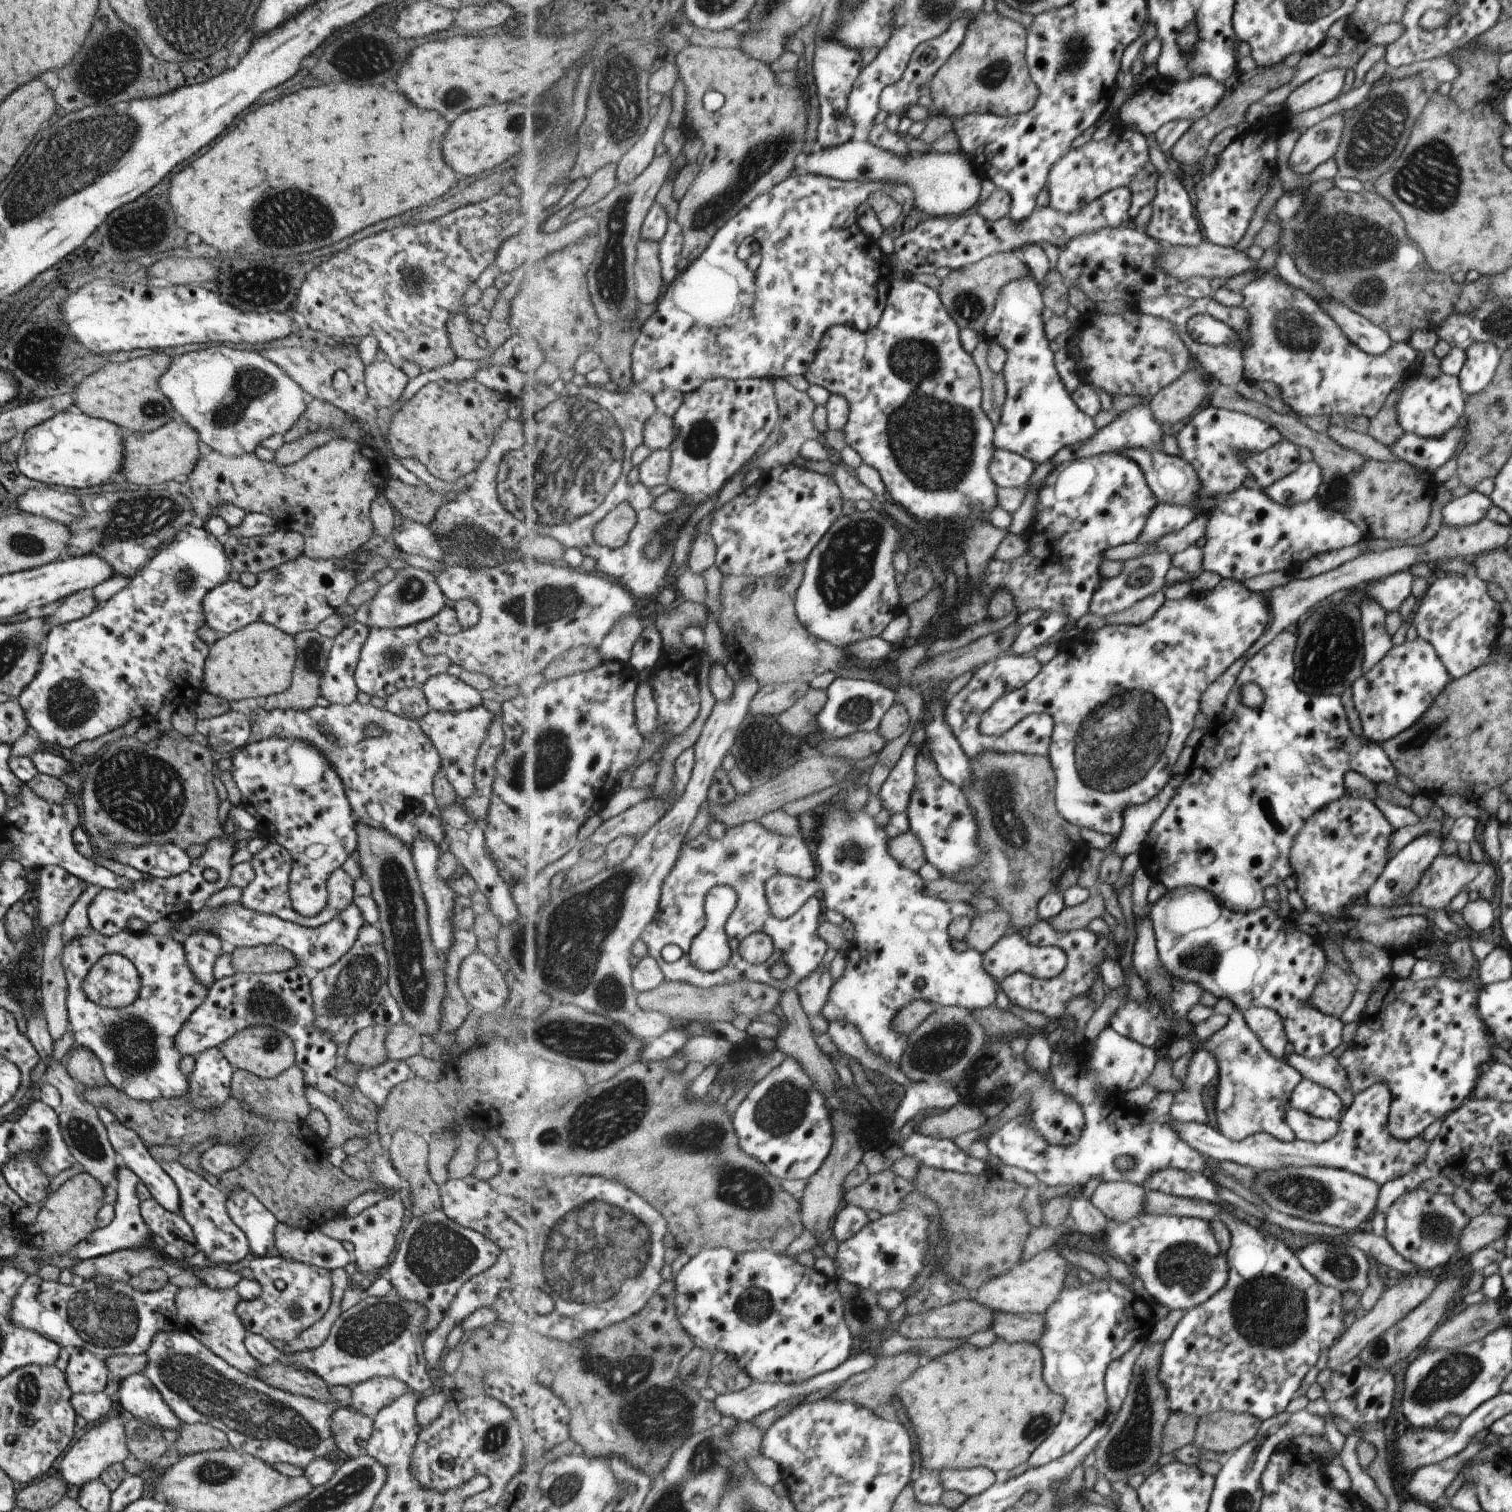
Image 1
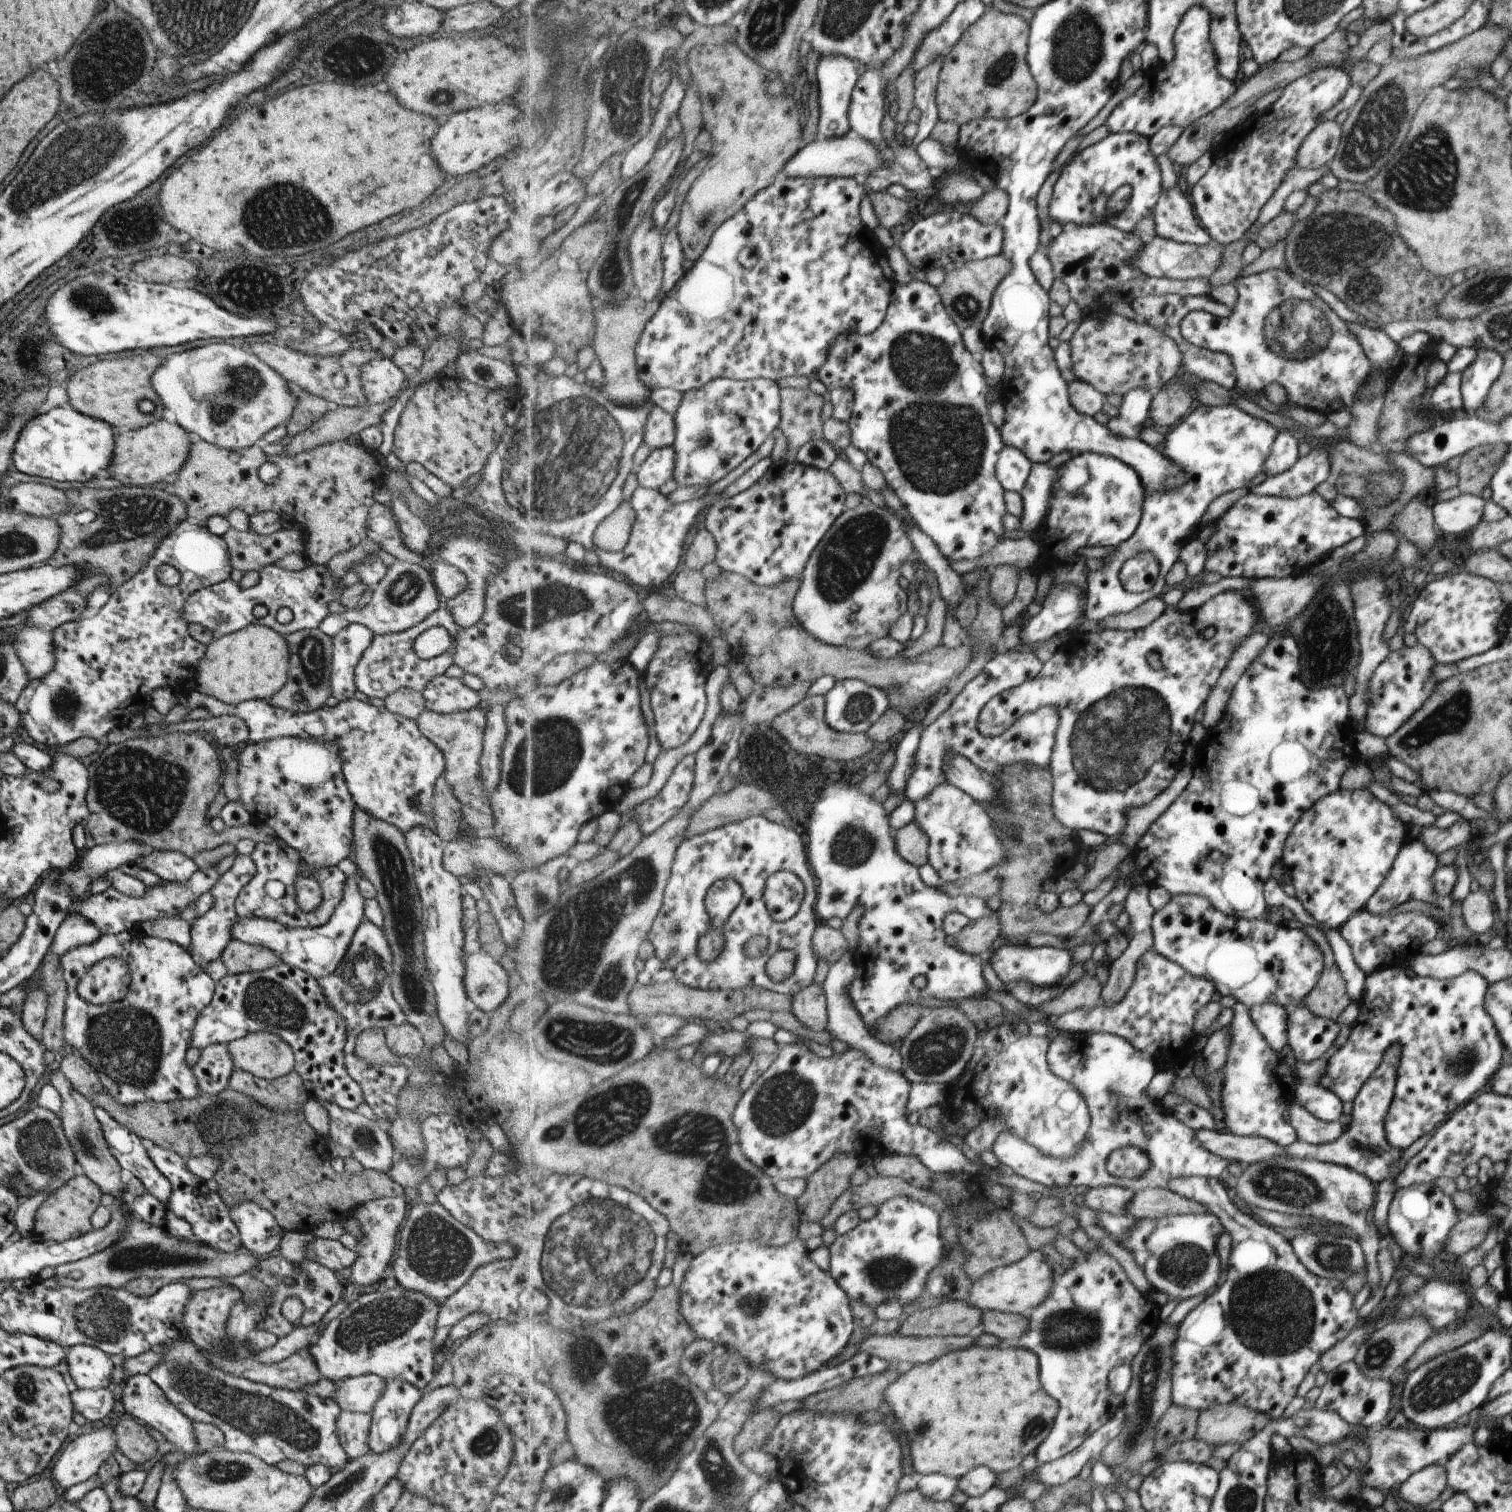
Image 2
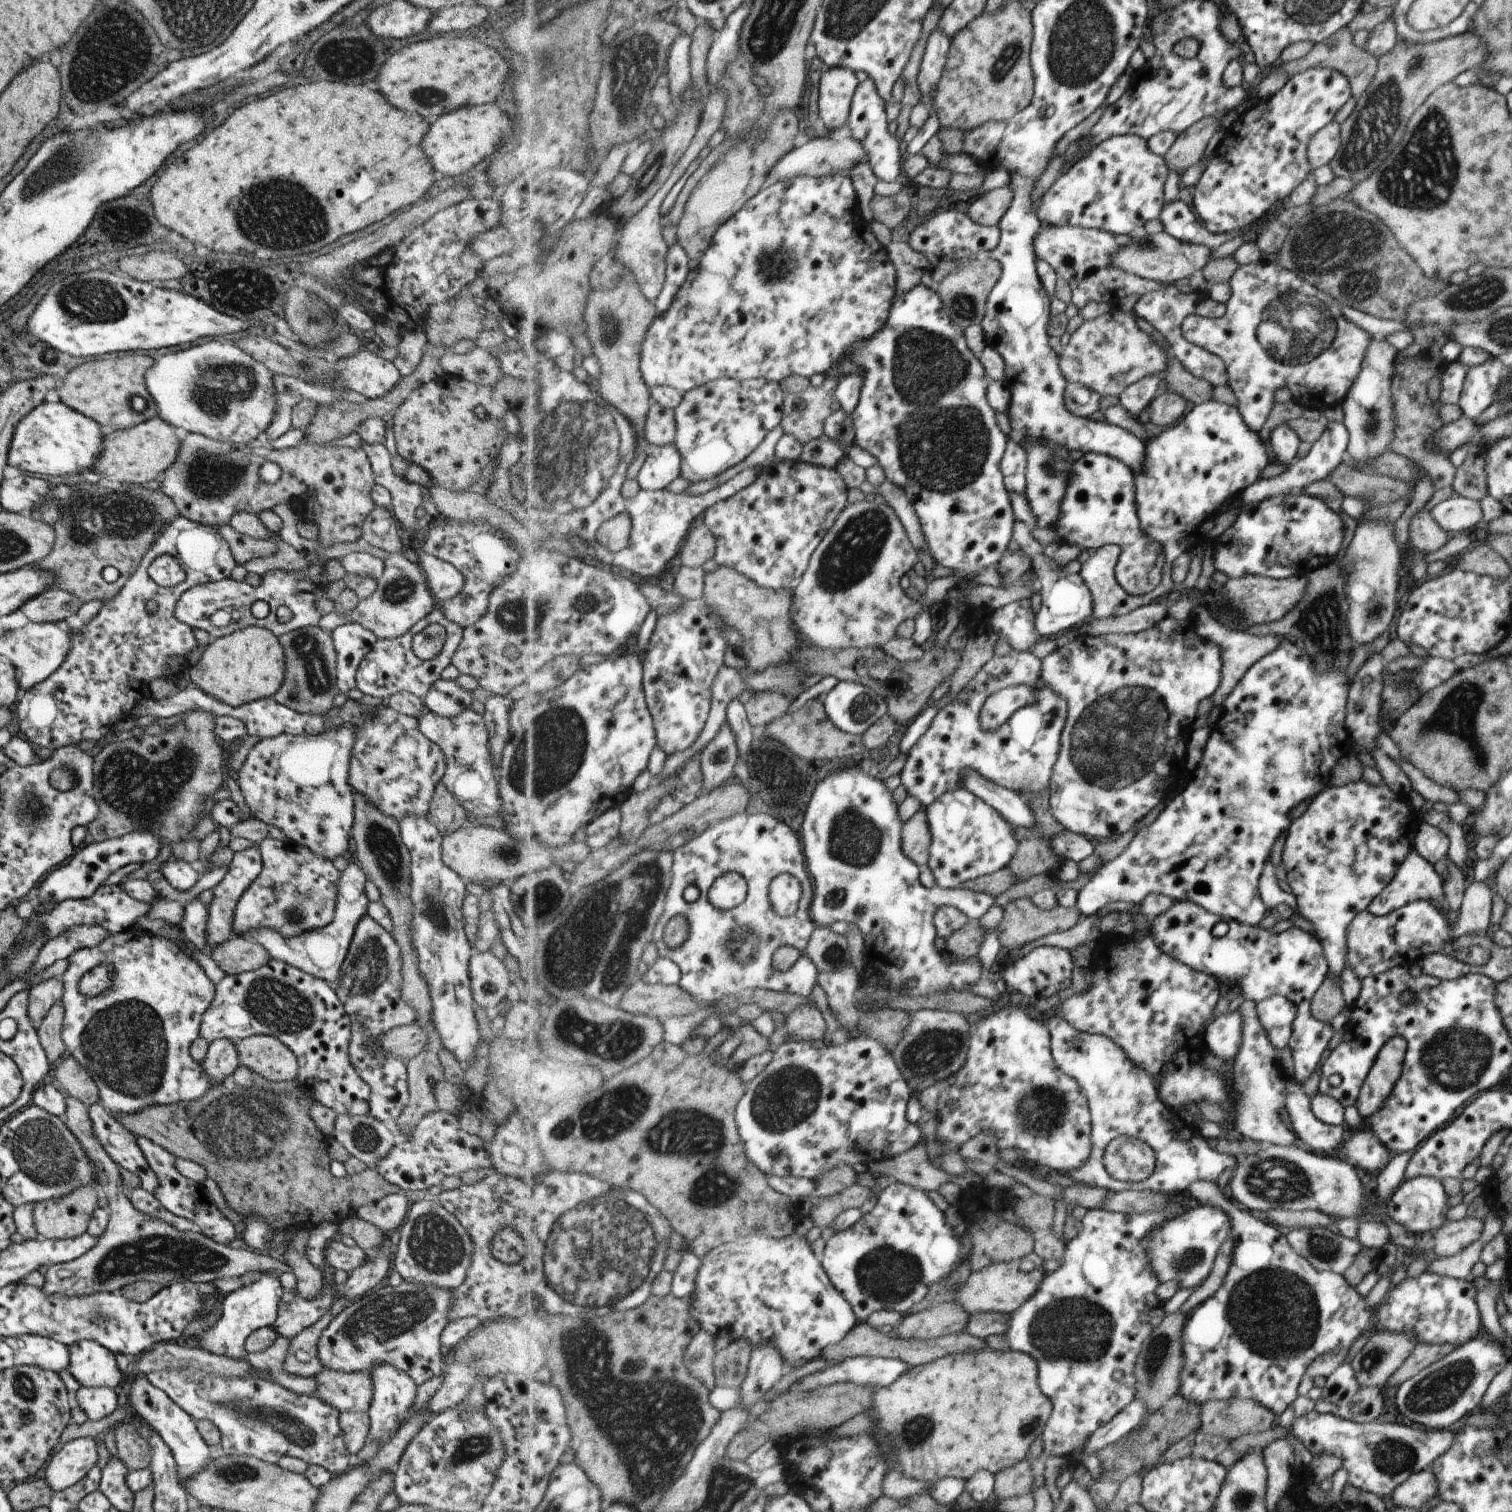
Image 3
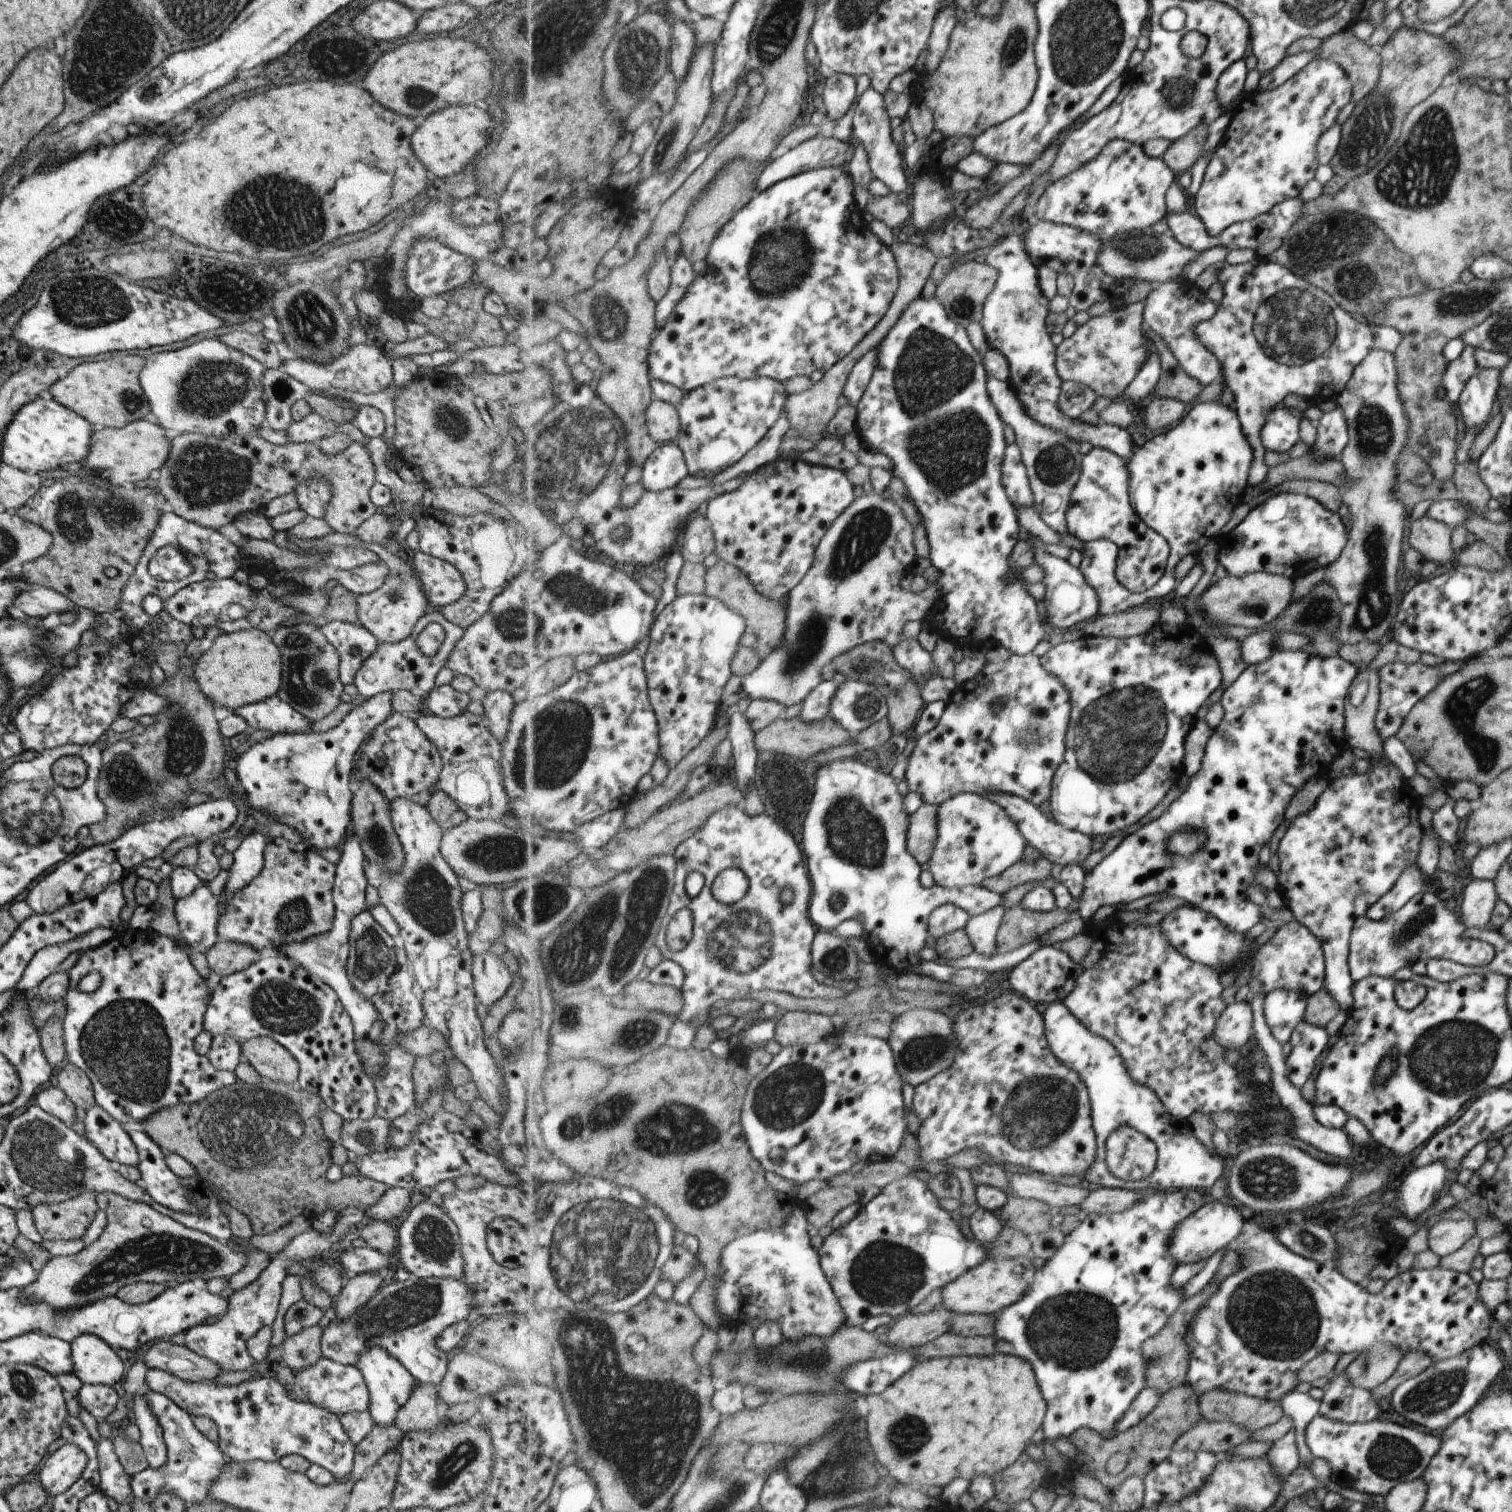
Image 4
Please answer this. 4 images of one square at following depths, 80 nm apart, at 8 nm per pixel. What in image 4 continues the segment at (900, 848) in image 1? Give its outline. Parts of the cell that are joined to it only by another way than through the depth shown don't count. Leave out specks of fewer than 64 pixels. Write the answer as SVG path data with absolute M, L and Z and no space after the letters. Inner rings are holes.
M924 805L911 816L908 849L921 863L930 862L938 837L938 805Z

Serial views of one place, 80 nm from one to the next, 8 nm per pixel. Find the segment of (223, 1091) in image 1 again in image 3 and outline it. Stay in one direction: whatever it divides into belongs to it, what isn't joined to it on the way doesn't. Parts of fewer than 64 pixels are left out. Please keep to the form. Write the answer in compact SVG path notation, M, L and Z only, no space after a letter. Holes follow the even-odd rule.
M227 1039L212 1040L200 1062L201 1070L211 1085L221 1085L239 1066L236 1048Z

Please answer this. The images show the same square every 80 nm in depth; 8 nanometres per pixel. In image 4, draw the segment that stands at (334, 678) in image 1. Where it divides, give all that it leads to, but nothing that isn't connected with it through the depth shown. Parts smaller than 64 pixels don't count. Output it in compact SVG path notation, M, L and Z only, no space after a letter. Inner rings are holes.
M331 621L319 628L338 654L340 660L338 662L339 682L342 686L353 683L356 670L377 646L374 636L363 626L346 625L343 621Z

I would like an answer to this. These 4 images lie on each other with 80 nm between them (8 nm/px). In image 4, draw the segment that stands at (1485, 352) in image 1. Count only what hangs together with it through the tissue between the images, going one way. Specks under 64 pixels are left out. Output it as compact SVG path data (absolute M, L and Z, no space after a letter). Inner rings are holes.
M1478 367L1465 384L1456 408L1466 428L1483 426L1483 422L1486 424L1493 416L1491 405L1498 390L1499 374L1496 368Z

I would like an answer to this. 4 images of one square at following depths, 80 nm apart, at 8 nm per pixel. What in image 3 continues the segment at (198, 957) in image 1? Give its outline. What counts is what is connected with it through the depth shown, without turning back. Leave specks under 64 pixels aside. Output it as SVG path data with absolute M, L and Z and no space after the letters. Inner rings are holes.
M252 844L251 847L244 851L235 851L230 863L227 866L227 871L222 880L212 887L213 896L211 901L206 906L208 916L204 930L204 946L205 952L212 951L222 942L233 937L232 922L234 919L234 906L237 899L241 896L246 886L259 874L262 869L261 861L261 845Z

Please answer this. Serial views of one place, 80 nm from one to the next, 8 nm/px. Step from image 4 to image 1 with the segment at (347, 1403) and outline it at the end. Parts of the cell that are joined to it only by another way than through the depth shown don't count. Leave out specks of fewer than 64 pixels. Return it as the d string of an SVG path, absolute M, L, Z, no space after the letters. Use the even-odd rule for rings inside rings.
M373 1377L349 1388L352 1390L351 1410L363 1413L370 1419L374 1418L381 1407L392 1403L409 1390L404 1382L383 1377Z

